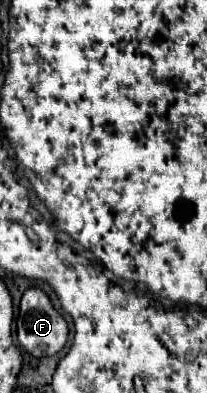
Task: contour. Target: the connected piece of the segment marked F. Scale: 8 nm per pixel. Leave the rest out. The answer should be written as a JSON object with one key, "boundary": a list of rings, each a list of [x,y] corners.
{"boundary":[[[31,286],[23,292],[23,298],[21,298],[21,308],[19,308],[19,318],[17,318],[17,338],[19,338],[19,346],[41,358],[41,356],[53,356],[57,354],[65,342],[67,342],[67,336],[69,336],[69,326],[65,322],[65,318],[61,316],[61,312],[53,306],[53,302],[49,300],[49,296],[37,288],[37,286]]]}

